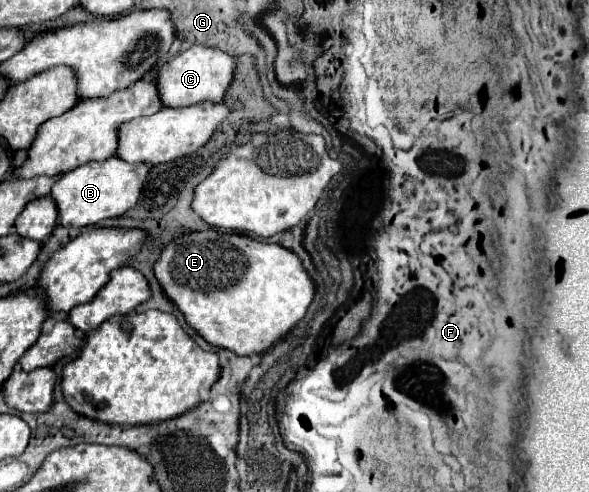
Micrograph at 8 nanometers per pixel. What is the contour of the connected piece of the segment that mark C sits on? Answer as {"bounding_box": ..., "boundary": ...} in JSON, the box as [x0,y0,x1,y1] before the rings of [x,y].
{"bounding_box":[156,45,236,107],"boundary":[[[192,45],[186,51],[180,51],[164,65],[156,67],[156,89],[160,103],[164,107],[188,107],[196,103],[220,103],[232,81],[236,59],[228,53],[204,45]]]}

